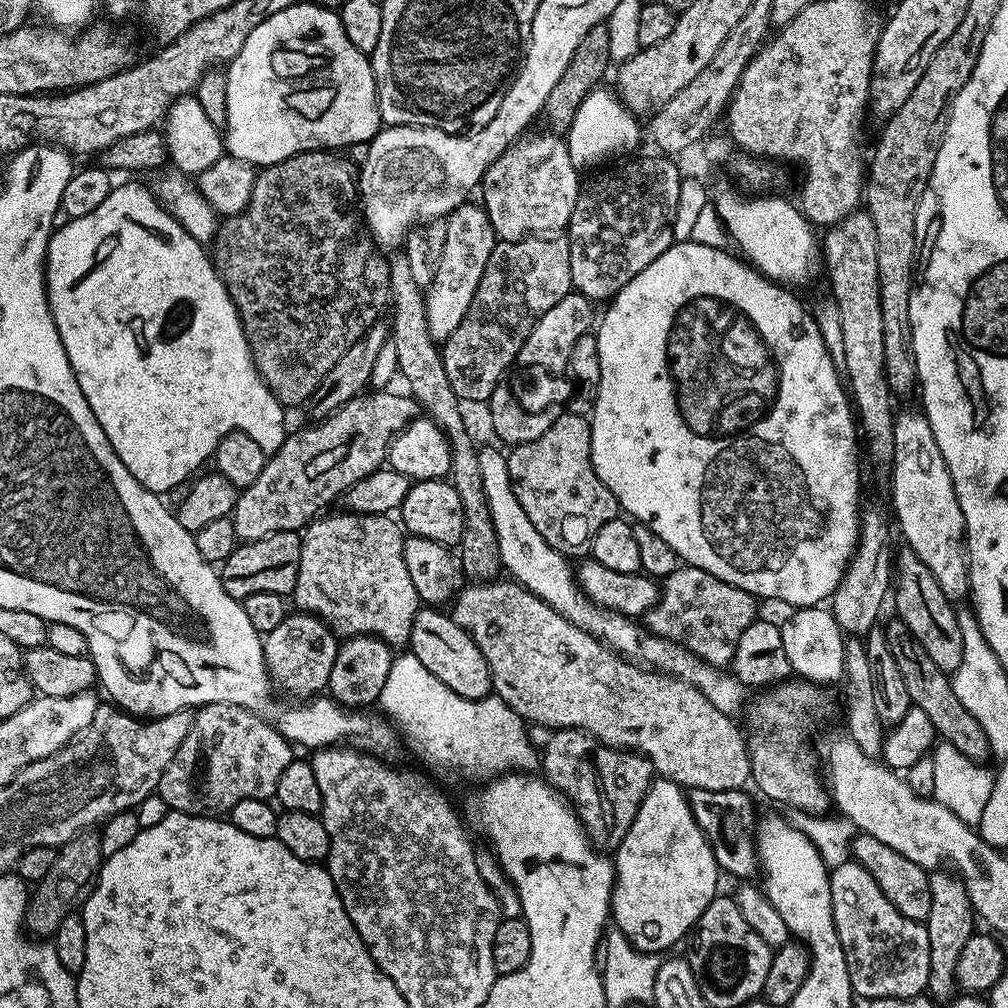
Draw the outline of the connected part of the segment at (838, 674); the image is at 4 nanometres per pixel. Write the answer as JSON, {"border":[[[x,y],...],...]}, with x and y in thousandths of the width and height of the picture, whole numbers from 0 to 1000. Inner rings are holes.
{"border":[[[794,601],[782,616],[774,619],[776,641],[784,653],[787,668],[806,679],[832,680],[837,673],[837,637],[839,629],[831,621],[827,609],[817,601]]]}

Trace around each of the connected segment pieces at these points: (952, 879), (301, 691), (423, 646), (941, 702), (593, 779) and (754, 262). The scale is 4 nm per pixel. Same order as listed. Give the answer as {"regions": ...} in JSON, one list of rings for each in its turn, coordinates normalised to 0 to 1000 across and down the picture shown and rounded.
{"regions":[[[[933,863],[922,868],[923,875],[923,907],[919,914],[923,931],[923,970],[920,983],[926,993],[943,993],[949,987],[948,963],[950,950],[954,947],[954,938],[958,938],[958,931],[966,924],[966,906],[964,896],[958,887],[958,879],[952,870],[940,863]]],[[[291,606],[281,617],[261,632],[262,654],[266,657],[266,670],[278,679],[290,692],[313,692],[322,686],[327,677],[327,665],[337,639],[335,632],[316,611]]],[[[429,601],[418,602],[411,613],[404,642],[415,653],[415,657],[419,657],[419,661],[423,661],[431,673],[442,677],[450,688],[473,694],[488,687],[488,670],[478,645],[474,645],[470,633],[466,633],[466,629],[462,629],[462,625],[458,625],[458,621],[454,621],[454,617],[450,617],[443,606]]],[[[885,613],[879,619],[879,626],[883,649],[887,649],[887,657],[891,657],[891,665],[895,669],[895,677],[899,677],[906,702],[915,704],[919,712],[927,716],[929,729],[936,737],[946,740],[947,744],[958,748],[958,752],[963,754],[976,756],[976,753],[981,753],[984,750],[984,741],[978,732],[978,724],[974,724],[970,712],[966,712],[966,708],[958,704],[958,700],[948,689],[941,668],[931,665],[930,659],[923,654],[923,649],[919,649],[915,637],[907,633],[900,619],[896,619],[892,613]]],[[[558,722],[549,725],[546,736],[539,739],[538,770],[565,795],[584,834],[607,847],[621,831],[621,823],[625,823],[625,815],[629,815],[637,800],[637,792],[649,773],[649,763],[634,746],[606,742],[576,722]]],[[[718,190],[708,198],[711,211],[718,219],[721,233],[731,242],[733,253],[741,261],[745,262],[750,269],[761,274],[763,278],[779,284],[791,284],[798,282],[810,270],[812,266],[812,234],[809,234],[807,223],[801,214],[794,209],[789,201],[777,198],[774,194],[767,192],[754,192],[747,196],[745,193],[733,194],[730,190]]]]}

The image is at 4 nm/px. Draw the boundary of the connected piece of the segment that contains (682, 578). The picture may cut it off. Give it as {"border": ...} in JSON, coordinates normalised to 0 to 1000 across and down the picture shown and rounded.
{"border":[[[676,562],[669,569],[658,572],[655,591],[651,600],[640,607],[637,619],[642,626],[661,633],[709,663],[725,660],[732,635],[740,623],[752,614],[750,607],[751,592],[745,591],[716,573],[708,573],[695,563]]]}

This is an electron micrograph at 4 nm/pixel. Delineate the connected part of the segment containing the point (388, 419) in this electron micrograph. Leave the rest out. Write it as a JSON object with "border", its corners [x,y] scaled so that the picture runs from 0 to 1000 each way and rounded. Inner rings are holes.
{"border":[[[369,387],[358,391],[321,417],[311,420],[311,425],[302,425],[291,433],[290,430],[283,432],[277,444],[266,452],[260,470],[256,470],[256,475],[234,493],[234,504],[230,507],[229,514],[235,537],[259,536],[277,528],[298,528],[324,505],[321,503],[328,496],[336,497],[345,484],[369,468],[377,466],[382,459],[389,436],[415,413],[413,397],[408,392],[396,393],[391,388]]]}

